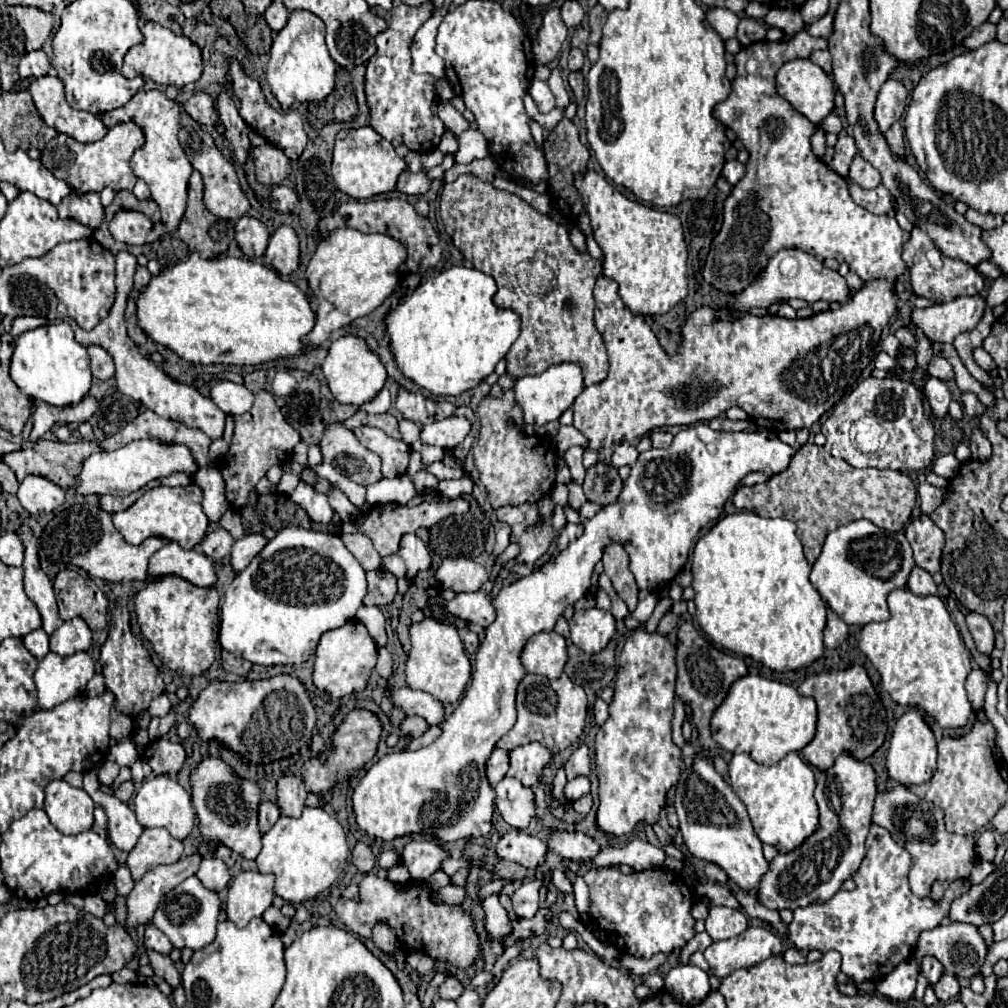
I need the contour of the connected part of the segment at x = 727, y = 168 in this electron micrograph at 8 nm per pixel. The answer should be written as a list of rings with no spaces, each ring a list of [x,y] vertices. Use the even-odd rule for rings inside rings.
[[[728,161],[722,169],[722,177],[730,183],[730,185],[736,185],[742,177],[744,177],[744,165],[738,163],[738,161]]]

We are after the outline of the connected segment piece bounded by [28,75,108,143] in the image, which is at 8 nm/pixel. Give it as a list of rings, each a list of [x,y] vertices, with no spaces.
[[[46,75],[34,79],[30,85],[30,95],[34,97],[36,109],[46,125],[54,127],[58,133],[74,137],[80,143],[94,143],[100,141],[108,129],[100,117],[72,109],[66,103],[64,85],[58,77]]]

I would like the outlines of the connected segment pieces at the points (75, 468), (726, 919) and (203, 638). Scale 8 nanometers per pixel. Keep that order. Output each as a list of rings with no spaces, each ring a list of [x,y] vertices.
[[[38,439],[34,447],[26,447],[22,451],[14,451],[14,453],[6,453],[2,455],[2,461],[16,473],[18,483],[24,481],[26,475],[40,475],[46,477],[48,481],[56,483],[62,489],[68,489],[74,485],[74,475],[80,471],[84,459],[88,455],[92,455],[94,451],[100,451],[96,441],[76,441],[76,443],[54,443],[54,441],[44,441]]]
[[[710,907],[706,917],[706,933],[714,941],[730,939],[740,935],[748,927],[748,919],[740,909],[732,907]]]
[[[162,577],[162,579],[154,579],[148,583],[146,589],[142,589],[138,595],[136,595],[136,615],[138,615],[138,623],[140,623],[140,629],[142,629],[142,635],[152,643],[154,651],[158,653],[158,657],[162,659],[164,665],[168,665],[170,669],[178,671],[180,675],[200,675],[204,673],[212,661],[214,661],[214,643],[216,643],[216,637],[218,637],[218,591],[214,587],[208,587],[208,589],[200,589],[200,587],[194,587],[192,583],[184,581],[184,579],[178,579],[178,577]]]

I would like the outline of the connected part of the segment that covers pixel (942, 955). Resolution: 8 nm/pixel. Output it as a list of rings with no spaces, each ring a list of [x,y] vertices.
[[[952,923],[948,927],[934,927],[928,931],[922,931],[916,943],[916,959],[922,961],[924,955],[934,955],[942,965],[944,973],[952,973],[956,977],[974,977],[978,975],[984,959],[986,959],[986,943],[980,937],[978,929],[968,923]]]

